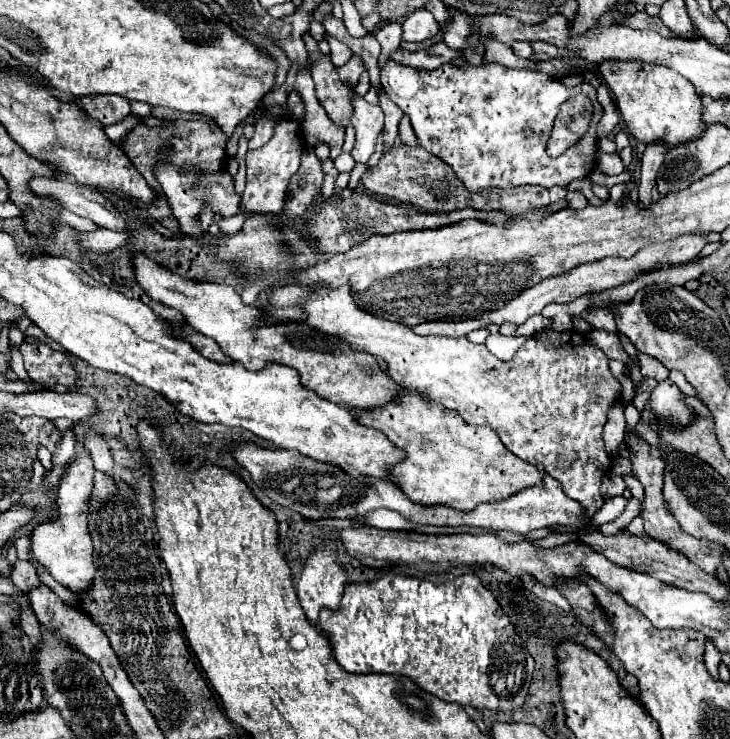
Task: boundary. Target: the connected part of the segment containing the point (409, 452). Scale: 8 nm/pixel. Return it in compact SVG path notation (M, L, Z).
M399 388L397 398L387 402L385 406L375 406L371 410L365 408L349 408L353 418L361 422L363 426L375 428L383 432L397 448L405 452L405 460L395 464L389 470L389 480L397 484L407 498L419 504L445 504L457 510L473 510L481 502L497 502L501 498L507 498L509 494L515 494L523 488L541 484L541 474L533 464L527 464L525 460L517 458L511 454L501 442L499 436L493 432L489 426L471 426L467 424L455 410L449 410L441 406L439 402L433 402L429 396L409 390L409 388Z

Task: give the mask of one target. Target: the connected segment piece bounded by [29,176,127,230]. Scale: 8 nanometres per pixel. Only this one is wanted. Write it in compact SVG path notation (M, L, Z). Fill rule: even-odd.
M31 178L29 190L39 198L51 198L59 206L75 212L77 216L93 220L97 226L109 230L127 230L123 216L117 208L97 190L85 190L71 178Z

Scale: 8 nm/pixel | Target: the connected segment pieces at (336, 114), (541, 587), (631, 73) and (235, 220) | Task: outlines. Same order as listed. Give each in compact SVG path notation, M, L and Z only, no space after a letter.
M309 32L303 34L303 42L311 60L311 76L315 80L317 100L337 126L346 127L353 114L353 108L349 106L349 94L353 94L353 90L341 82L331 58L319 50L317 40L313 40Z
M533 577L529 581L529 586L531 591L538 598L554 604L564 612L571 612L571 605L569 604L567 599L563 595L559 594L559 592L557 592L554 587L546 586Z
M605 60L597 64L603 84L613 94L613 102L627 126L627 132L641 142L665 142L667 148L695 140L703 134L701 102L693 84L669 66L647 64L641 60Z
M243 214L221 220L221 222L219 222L219 228L221 228L221 232L227 232L227 234L229 234L229 232L237 232L237 230L241 228L241 224L243 224Z

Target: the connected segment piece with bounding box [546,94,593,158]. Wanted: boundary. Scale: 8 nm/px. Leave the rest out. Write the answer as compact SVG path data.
M585 94L573 96L573 98L569 98L569 102L565 102L565 106L561 106L546 146L549 156L555 158L563 154L563 150L567 146L577 142L577 138L581 138L581 134L585 134L591 112L593 112L591 108L593 106L589 106L589 100L585 98Z

